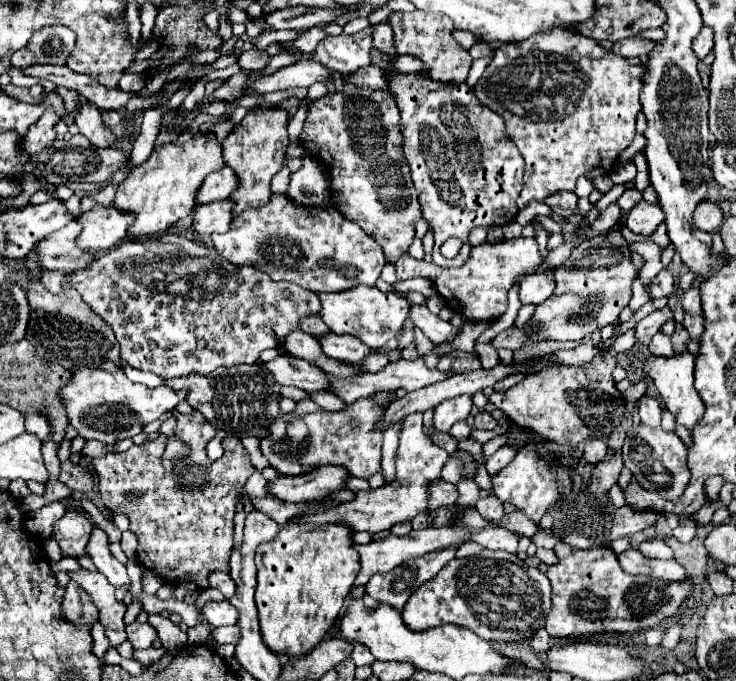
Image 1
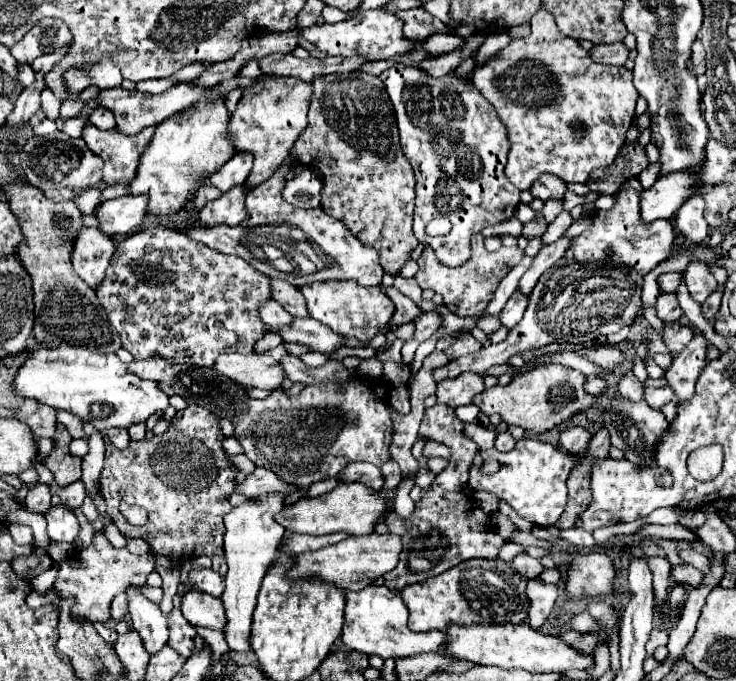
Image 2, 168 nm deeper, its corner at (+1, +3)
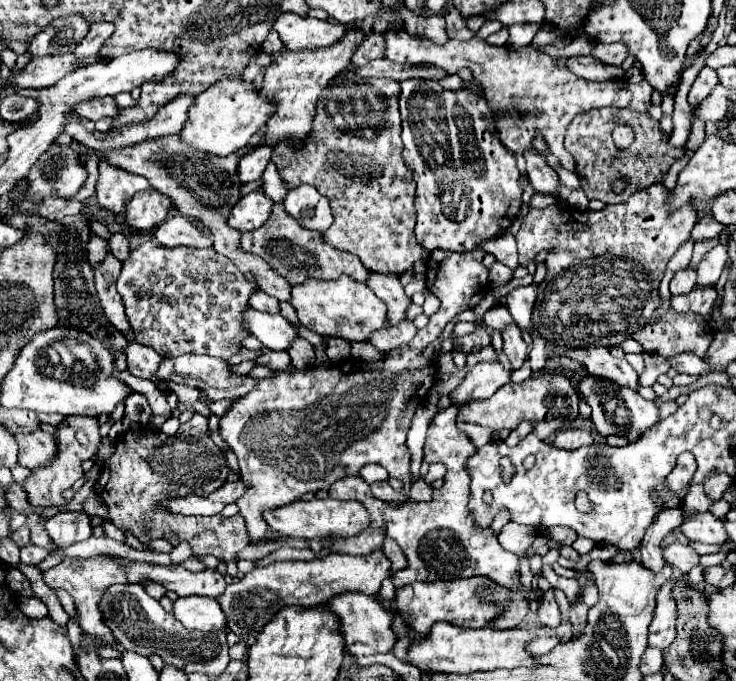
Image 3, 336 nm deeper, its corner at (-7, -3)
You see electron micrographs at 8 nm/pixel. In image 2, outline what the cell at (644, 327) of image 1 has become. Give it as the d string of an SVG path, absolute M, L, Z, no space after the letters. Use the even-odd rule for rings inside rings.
M660 293L658 301L656 301L656 311L662 321L676 321L684 315L676 293Z

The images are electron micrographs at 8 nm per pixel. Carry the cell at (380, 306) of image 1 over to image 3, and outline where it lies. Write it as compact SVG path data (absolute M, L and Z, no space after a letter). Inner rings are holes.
M342 275L336 281L308 279L302 285L292 287L292 307L300 323L320 335L338 335L350 341L368 341L372 333L380 331L388 319L386 305L374 295L366 283L356 283Z

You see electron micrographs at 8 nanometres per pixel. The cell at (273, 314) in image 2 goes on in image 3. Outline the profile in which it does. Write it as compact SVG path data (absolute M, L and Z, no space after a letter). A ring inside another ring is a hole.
M256 291L250 297L250 307L258 309L258 311L264 311L264 313L280 313L280 303L274 297L270 297L262 291Z

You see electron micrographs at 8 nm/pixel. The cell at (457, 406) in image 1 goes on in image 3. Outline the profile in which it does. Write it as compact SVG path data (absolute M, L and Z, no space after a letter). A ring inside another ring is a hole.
M498 361L478 363L448 397L456 405L488 399L494 395L494 391L498 391L508 381L510 381L510 369L506 369L502 363Z

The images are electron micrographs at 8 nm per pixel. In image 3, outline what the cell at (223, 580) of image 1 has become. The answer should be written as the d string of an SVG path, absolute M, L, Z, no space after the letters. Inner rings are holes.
M128 561L128 583L138 583L142 577L162 583L166 589L176 591L180 597L188 595L204 595L218 599L224 593L226 581L216 569L204 571L188 571L184 567L162 567L162 565L148 565L148 563L134 563Z

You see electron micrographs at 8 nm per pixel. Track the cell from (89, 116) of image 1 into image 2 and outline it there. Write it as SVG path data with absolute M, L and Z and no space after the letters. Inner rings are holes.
M94 125L84 129L82 139L86 141L88 149L102 157L104 161L104 177L106 185L130 185L136 177L136 169L140 163L140 155L150 145L156 127L146 127L136 135L124 135L118 129L102 131Z

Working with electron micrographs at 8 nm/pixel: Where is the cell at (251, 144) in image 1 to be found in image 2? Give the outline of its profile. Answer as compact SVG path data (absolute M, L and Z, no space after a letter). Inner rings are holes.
M262 75L252 87L248 87L230 117L230 135L238 151L250 151L254 155L254 167L248 177L248 187L256 187L270 179L276 169L288 157L292 145L306 129L306 113L312 95L312 83L296 77Z

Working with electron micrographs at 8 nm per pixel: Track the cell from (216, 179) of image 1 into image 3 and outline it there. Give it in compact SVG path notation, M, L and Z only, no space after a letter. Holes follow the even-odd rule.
M260 145L260 147L252 149L250 153L246 153L238 163L238 179L242 183L258 181L270 161L270 155L272 155L272 147L268 147L268 145Z

